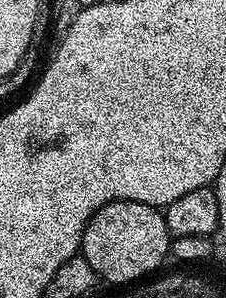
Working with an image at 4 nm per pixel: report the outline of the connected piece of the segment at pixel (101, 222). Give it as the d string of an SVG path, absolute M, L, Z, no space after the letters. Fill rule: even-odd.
M110 202L105 204L89 220L83 233L81 257L106 282L135 282L146 274L151 274L163 261L168 261L172 235L167 231L167 221L163 218L163 210L158 206L141 204L140 202Z

